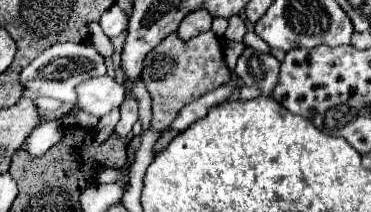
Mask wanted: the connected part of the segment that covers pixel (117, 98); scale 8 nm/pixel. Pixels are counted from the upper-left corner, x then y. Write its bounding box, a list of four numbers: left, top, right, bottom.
[78,75,124,117]

